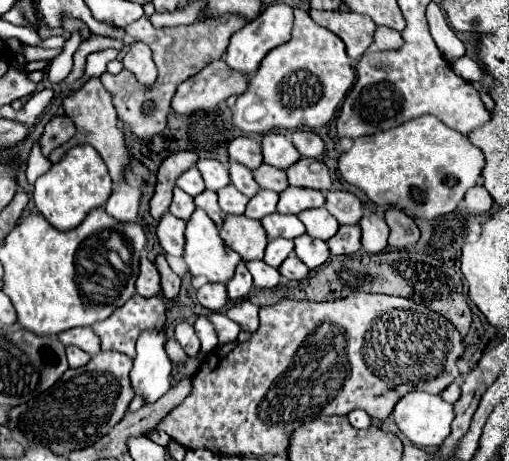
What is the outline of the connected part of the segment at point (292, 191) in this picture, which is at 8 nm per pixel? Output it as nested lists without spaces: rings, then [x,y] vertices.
[[[289,186],[285,192],[279,194],[277,212],[299,214],[307,208],[319,208],[323,204],[325,204],[323,192],[317,192],[313,188],[293,188],[293,186]]]

